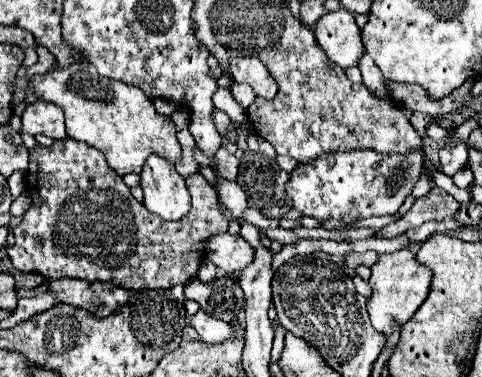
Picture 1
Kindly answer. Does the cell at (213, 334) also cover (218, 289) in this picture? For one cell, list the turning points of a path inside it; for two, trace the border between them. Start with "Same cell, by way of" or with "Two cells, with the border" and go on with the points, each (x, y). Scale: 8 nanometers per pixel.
Two cells, with the border (200, 309), (203, 312), (206, 312), (208, 315), (213, 316), (213, 318), (222, 320), (223, 322), (231, 323)

